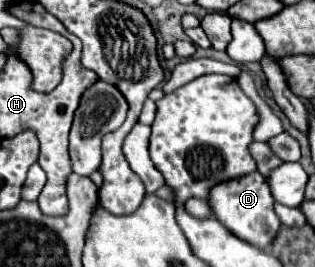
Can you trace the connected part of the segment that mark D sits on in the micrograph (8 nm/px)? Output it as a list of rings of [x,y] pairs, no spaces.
[[[251,173],[227,183],[221,183],[217,187],[211,189],[211,197],[209,197],[209,205],[215,213],[215,217],[237,237],[249,241],[251,245],[259,247],[259,249],[267,249],[271,247],[281,221],[273,211],[273,195],[269,189],[267,179],[261,173]]]

